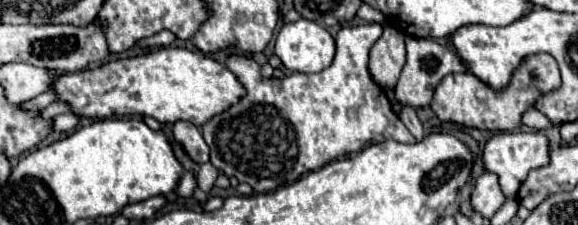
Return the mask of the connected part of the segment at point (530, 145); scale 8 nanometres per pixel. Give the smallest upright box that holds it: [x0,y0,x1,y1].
[483,133,549,199]

